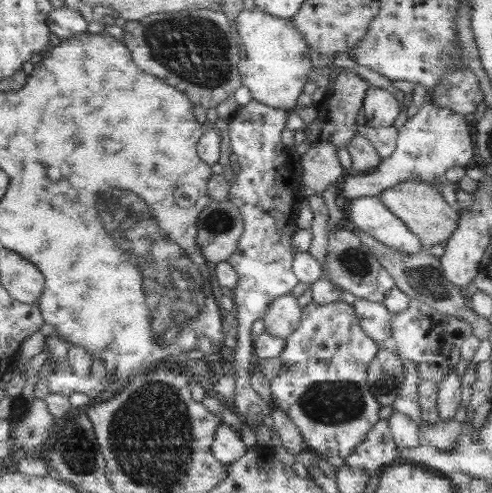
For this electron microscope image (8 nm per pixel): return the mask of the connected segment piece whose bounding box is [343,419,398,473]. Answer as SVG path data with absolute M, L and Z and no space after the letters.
M377 419L367 431L365 440L359 443L349 456L343 458L343 464L365 469L365 472L377 473L385 465L391 465L398 459L396 444L385 419Z

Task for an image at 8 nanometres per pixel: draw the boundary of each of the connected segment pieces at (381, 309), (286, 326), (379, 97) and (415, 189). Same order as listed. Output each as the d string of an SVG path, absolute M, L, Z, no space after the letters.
M355 298L351 304L361 330L379 346L392 345L391 311L381 302Z
M291 293L275 297L267 305L265 315L261 317L264 331L267 334L286 339L294 328L297 328L300 319L300 307Z
M370 87L363 98L361 116L371 127L392 126L400 109L393 94L381 88Z
M399 181L391 188L385 188L378 194L381 204L389 210L417 238L425 250L439 243L445 244L449 235L455 231L458 214L455 207L449 207L439 195L439 189L423 181Z

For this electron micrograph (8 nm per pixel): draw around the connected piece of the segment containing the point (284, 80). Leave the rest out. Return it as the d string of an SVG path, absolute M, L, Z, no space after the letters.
M257 6L252 10L242 9L235 18L235 24L245 53L239 64L241 85L249 90L252 100L260 104L281 108L285 112L293 109L312 68L305 37L293 27L292 19L277 18Z

